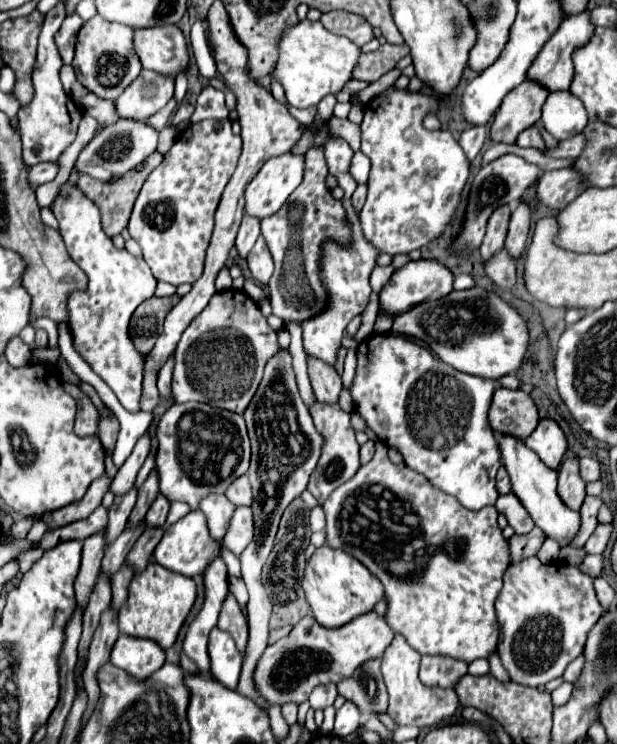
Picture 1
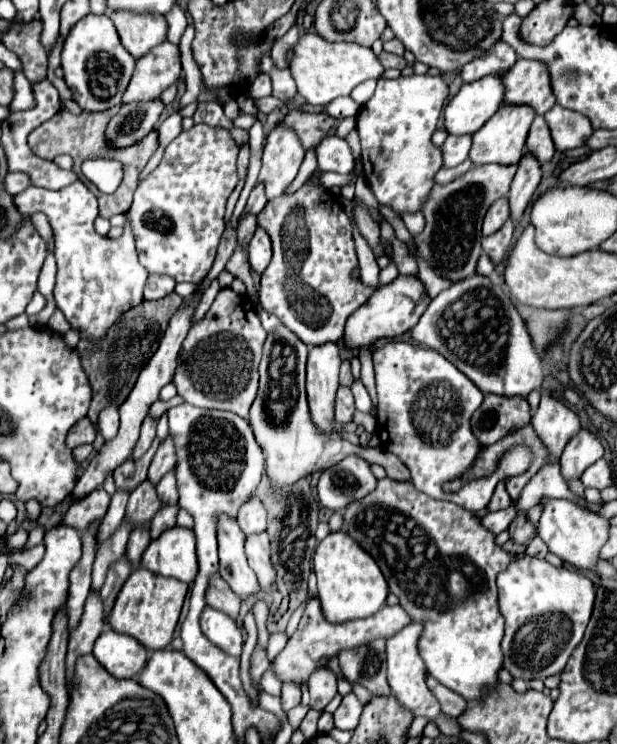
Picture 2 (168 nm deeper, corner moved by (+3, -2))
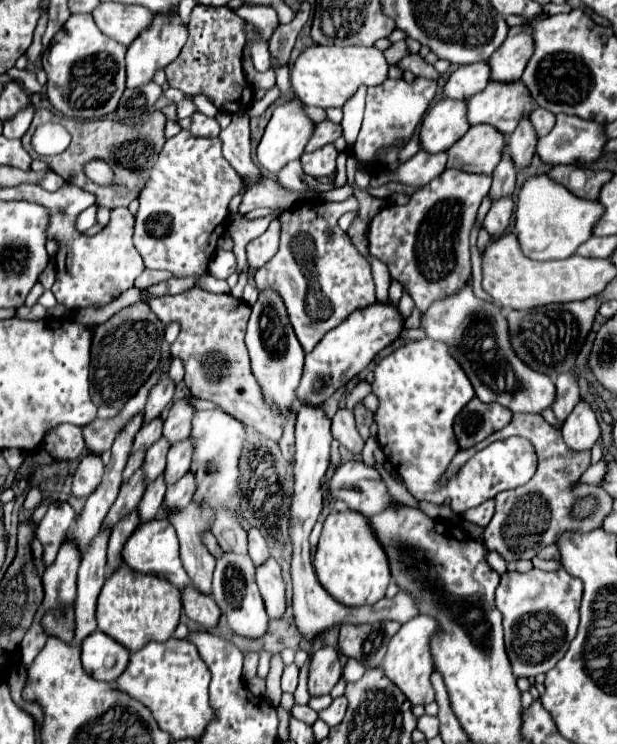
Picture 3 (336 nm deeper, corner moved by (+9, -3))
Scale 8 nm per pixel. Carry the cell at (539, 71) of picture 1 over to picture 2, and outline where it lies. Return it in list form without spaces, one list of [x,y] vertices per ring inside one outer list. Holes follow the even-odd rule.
[[[519,58],[503,76],[507,104],[529,104],[537,114],[545,114],[553,104],[553,88],[549,86],[549,66],[537,60]]]

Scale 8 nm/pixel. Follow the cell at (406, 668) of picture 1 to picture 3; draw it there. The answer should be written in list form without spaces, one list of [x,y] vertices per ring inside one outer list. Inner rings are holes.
[[[417,615],[411,621],[403,623],[399,633],[389,643],[389,651],[383,661],[385,675],[407,695],[411,705],[427,705],[435,699],[435,691],[431,687],[431,673],[435,671],[431,661],[431,635],[439,631],[439,625],[435,625],[435,619],[429,615]]]

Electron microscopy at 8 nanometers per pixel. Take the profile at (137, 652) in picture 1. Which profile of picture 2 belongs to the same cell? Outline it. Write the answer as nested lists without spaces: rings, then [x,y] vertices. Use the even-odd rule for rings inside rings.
[[[103,630],[95,642],[93,656],[115,678],[133,678],[145,668],[147,650],[131,636],[115,630]]]

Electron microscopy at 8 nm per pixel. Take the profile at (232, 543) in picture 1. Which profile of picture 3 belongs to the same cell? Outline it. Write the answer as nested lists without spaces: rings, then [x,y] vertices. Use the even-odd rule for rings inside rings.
[[[269,559],[265,565],[257,567],[257,585],[265,601],[267,615],[271,619],[281,619],[287,609],[285,583],[281,577],[281,567],[275,559]]]

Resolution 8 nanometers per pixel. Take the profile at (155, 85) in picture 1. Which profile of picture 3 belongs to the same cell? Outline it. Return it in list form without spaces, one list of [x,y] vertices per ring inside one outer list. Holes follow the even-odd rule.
[[[173,9],[171,15],[155,15],[151,21],[151,27],[143,29],[127,49],[127,55],[125,55],[127,87],[135,89],[149,83],[159,67],[165,67],[179,55],[185,41],[187,41],[187,25],[181,21],[177,9]]]

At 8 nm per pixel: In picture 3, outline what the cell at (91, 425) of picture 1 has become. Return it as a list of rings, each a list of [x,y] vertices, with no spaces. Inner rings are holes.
[[[69,423],[55,427],[55,431],[49,431],[45,435],[43,449],[57,461],[77,459],[85,451],[81,427],[69,425]]]

